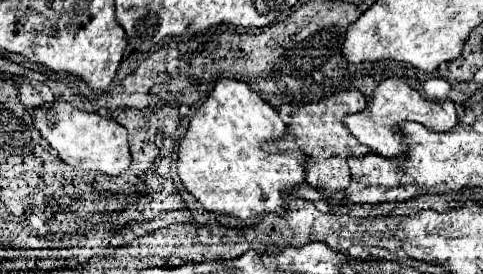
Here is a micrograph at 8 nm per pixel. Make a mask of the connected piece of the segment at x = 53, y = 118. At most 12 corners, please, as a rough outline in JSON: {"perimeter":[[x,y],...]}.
{"perimeter":[[58,98],[36,106],[40,136],[70,166],[116,176],[126,128]]}

